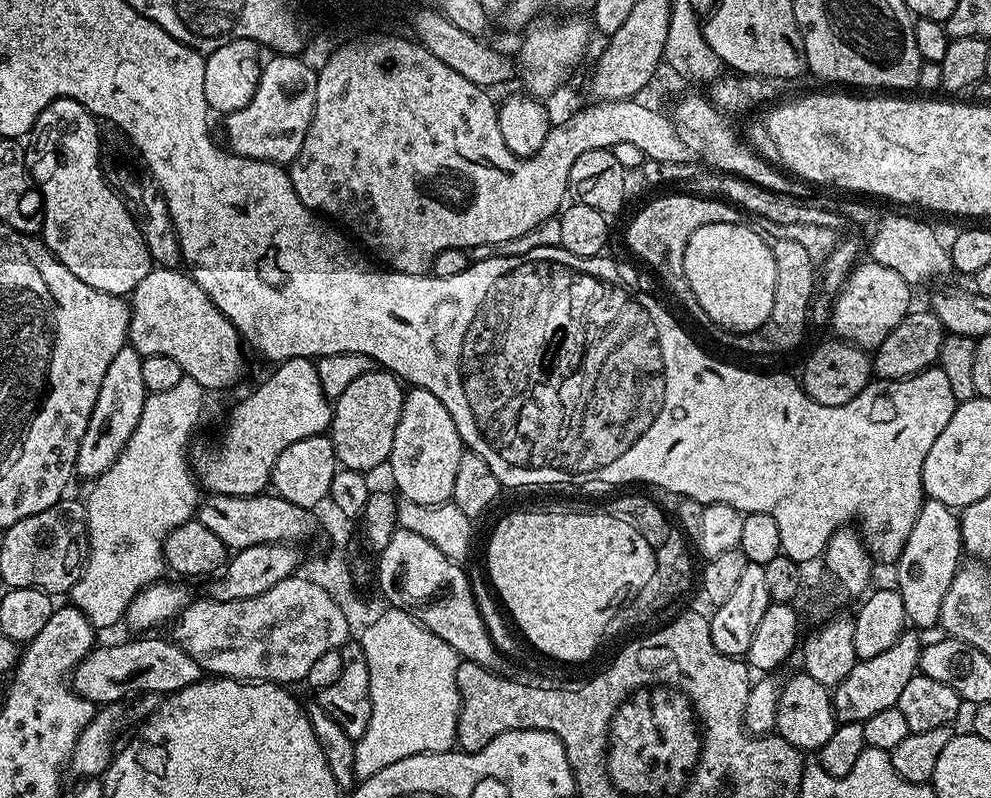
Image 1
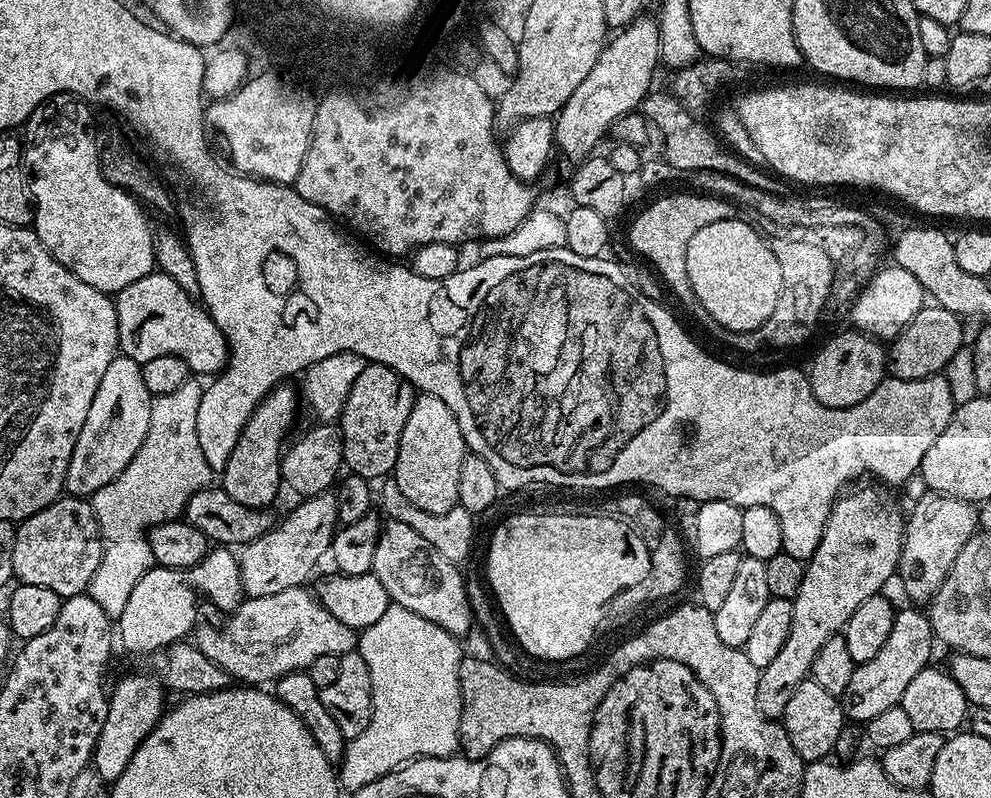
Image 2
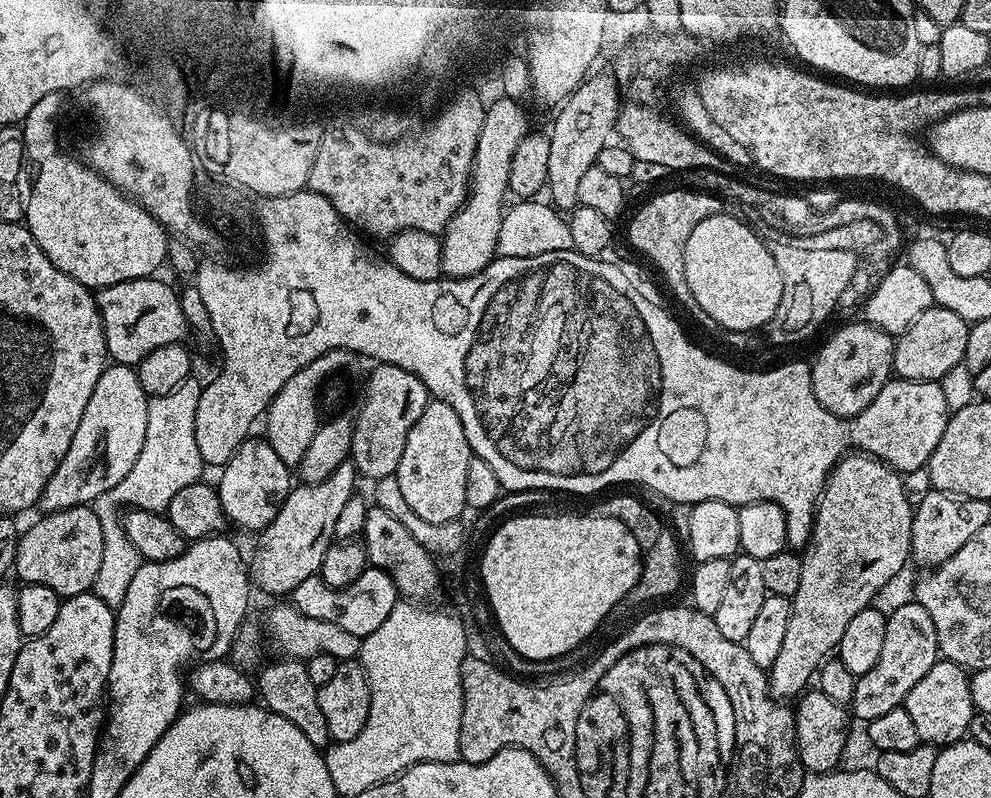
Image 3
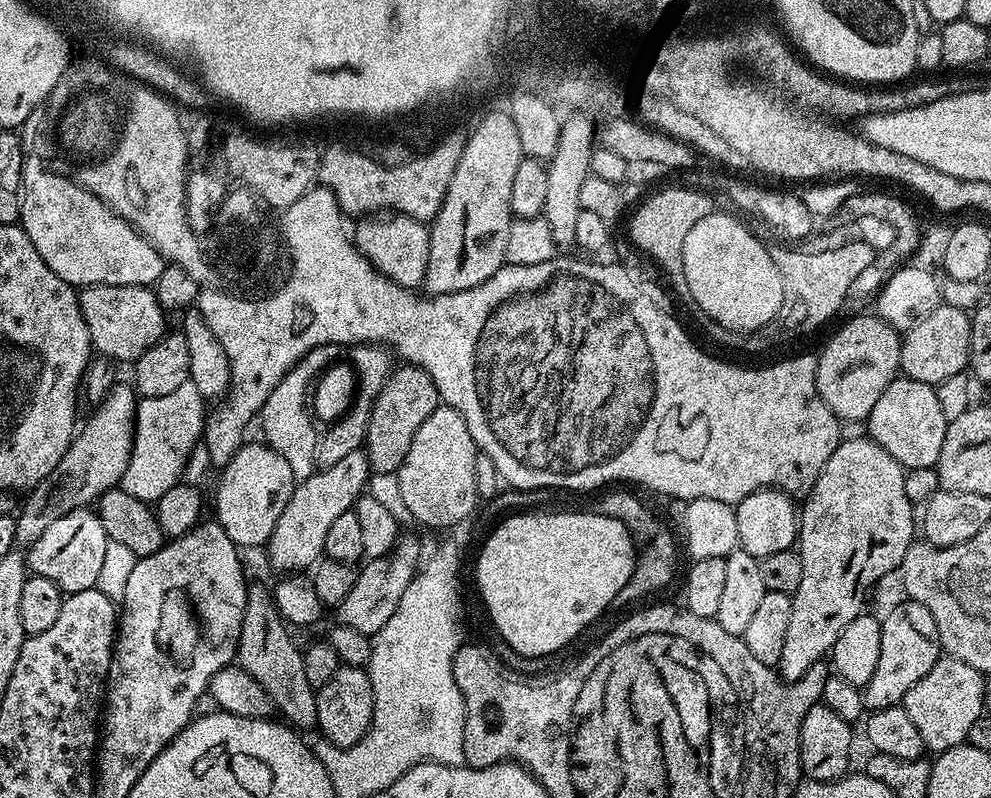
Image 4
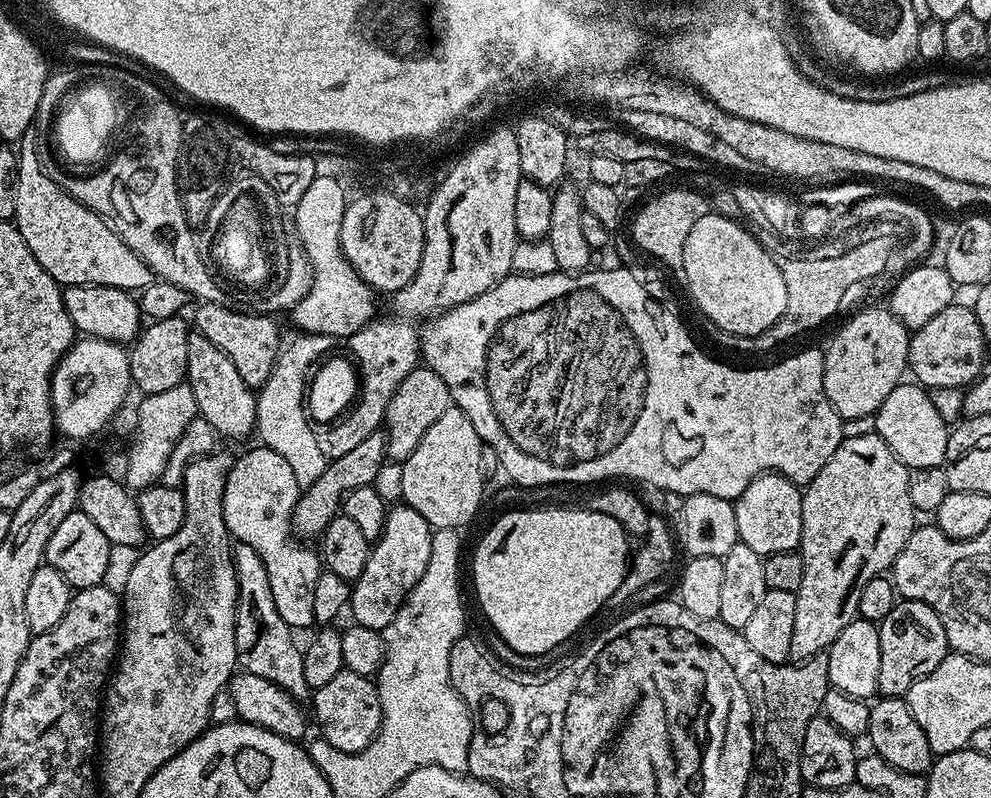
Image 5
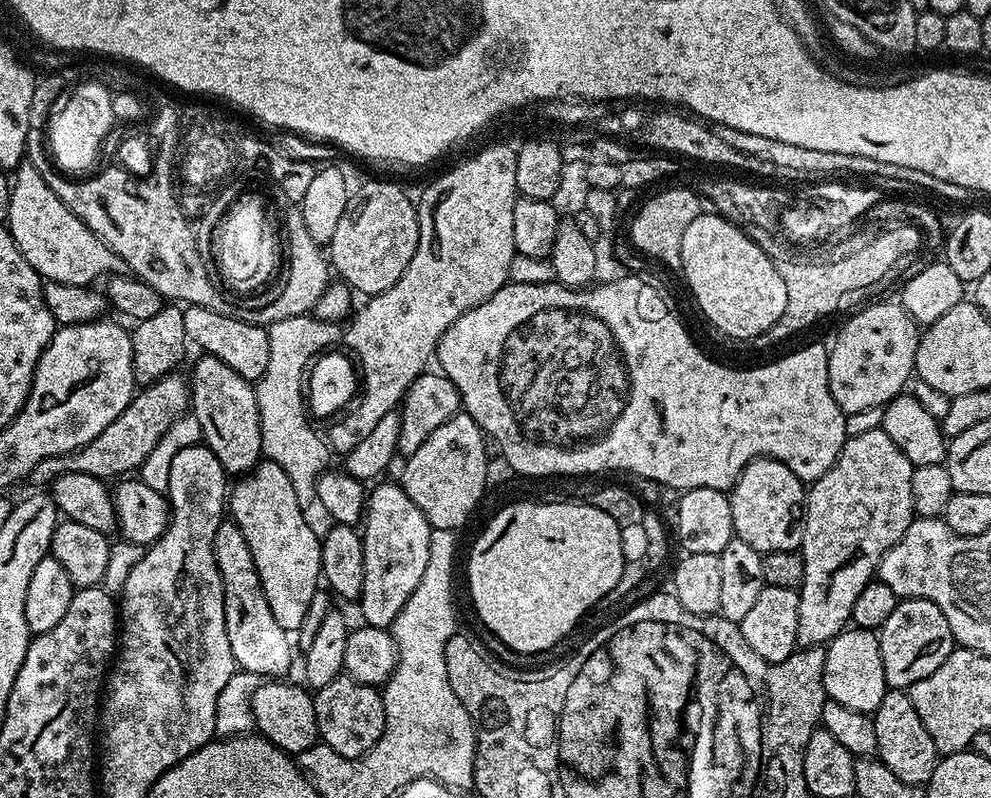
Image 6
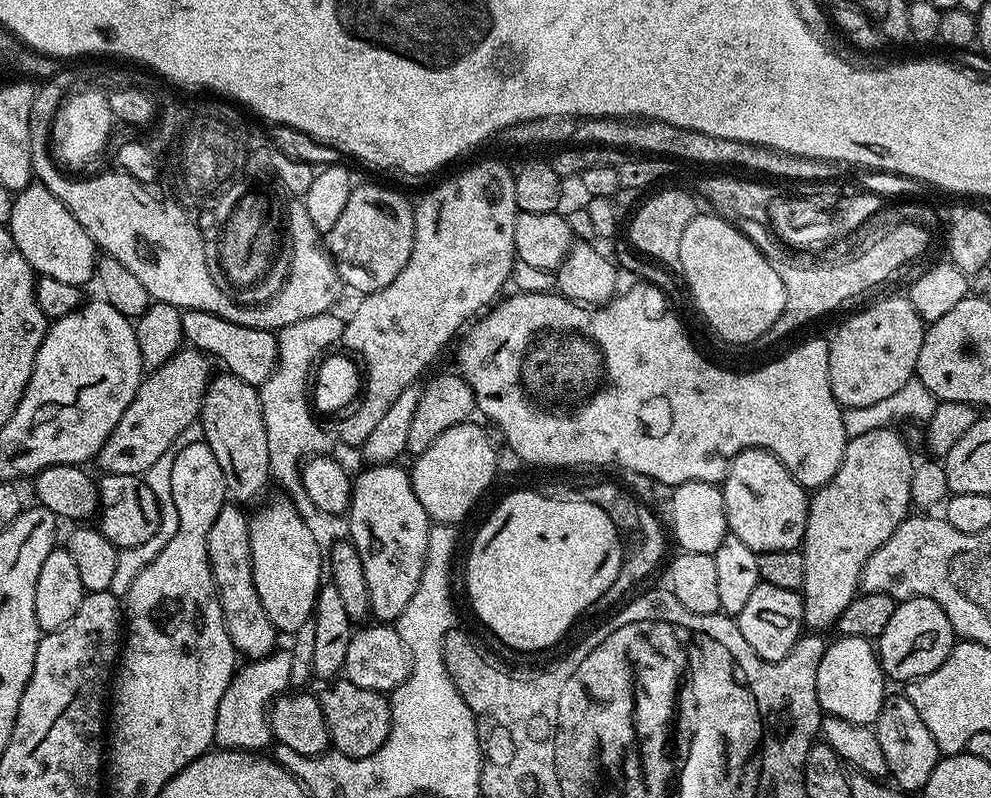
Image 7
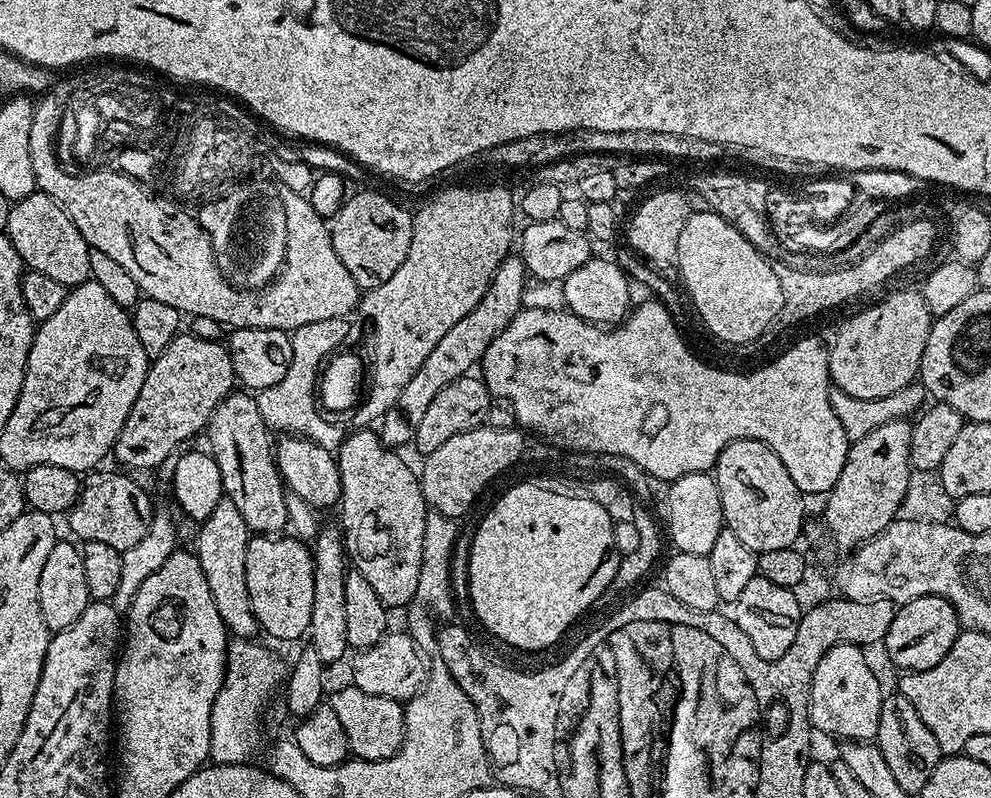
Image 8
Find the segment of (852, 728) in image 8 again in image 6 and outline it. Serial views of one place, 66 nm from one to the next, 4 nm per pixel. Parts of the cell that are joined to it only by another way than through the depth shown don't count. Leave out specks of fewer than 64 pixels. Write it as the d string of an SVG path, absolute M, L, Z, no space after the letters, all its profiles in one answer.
M849 626L828 641L824 653L824 694L855 712L871 714L882 702L888 683L882 670L879 635L870 628Z

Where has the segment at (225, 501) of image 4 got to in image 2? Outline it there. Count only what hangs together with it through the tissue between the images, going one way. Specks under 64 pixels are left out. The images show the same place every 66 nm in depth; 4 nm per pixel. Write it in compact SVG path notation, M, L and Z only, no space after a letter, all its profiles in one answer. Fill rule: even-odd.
M291 383L277 384L270 394L254 410L254 414L246 422L242 434L238 438L238 446L223 461L224 481L222 487L234 502L251 508L267 509L268 504L276 500L276 495L282 489L280 479L280 461L282 449L285 447L284 435L292 428L296 420L296 411L302 408L302 400L292 389ZM281 447L281 448L280 448Z

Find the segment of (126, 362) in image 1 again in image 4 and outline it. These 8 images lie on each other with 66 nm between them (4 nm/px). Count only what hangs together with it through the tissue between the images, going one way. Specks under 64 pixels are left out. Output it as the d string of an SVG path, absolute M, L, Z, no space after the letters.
M113 383L112 387L105 393L104 399L95 405L96 413L85 424L83 421L82 427L72 437L72 444L66 450L62 462L58 462L58 466L54 466L54 470L50 470L50 474L46 474L46 478L42 482L38 482L36 487L27 493L26 499L28 501L25 504L23 501L22 507L15 517L17 545L33 544L38 538L38 534L42 534L42 530L46 530L46 526L50 526L50 522L58 522L58 518L70 514L76 508L91 505L103 492L119 485L120 480L126 474L126 466L132 457L132 440L136 437L137 403L136 389L131 383Z

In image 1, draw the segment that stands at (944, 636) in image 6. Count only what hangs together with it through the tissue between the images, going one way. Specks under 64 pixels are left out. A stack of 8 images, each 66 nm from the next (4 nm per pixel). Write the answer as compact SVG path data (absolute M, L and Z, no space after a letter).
M905 630L898 642L890 646L890 650L882 650L882 654L874 654L874 658L856 661L854 670L850 670L850 674L846 674L846 678L842 678L842 682L831 689L832 708L840 724L863 724L866 718L896 707L906 682L917 675L922 647L920 636L919 631Z

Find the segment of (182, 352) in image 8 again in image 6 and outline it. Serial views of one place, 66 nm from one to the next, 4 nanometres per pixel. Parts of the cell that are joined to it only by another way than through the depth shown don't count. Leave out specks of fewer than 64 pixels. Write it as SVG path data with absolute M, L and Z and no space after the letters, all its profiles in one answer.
M173 374L162 378L154 384L141 387L133 396L132 401L86 446L82 446L76 452L67 452L54 458L44 458L34 466L34 470L27 478L33 489L40 490L43 486L51 485L62 474L94 474L94 478L105 482L115 481L117 478L127 477L135 468L140 468L152 456L152 451L160 444L160 439L172 428L172 423L183 412L187 413L190 408L190 384L180 374Z

